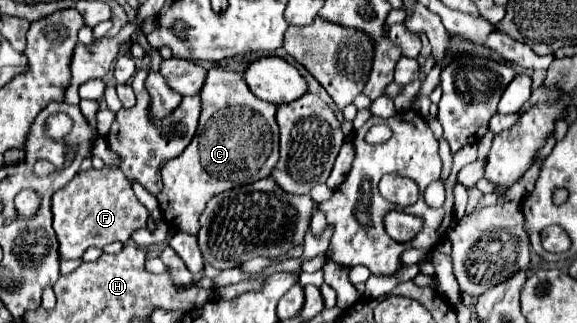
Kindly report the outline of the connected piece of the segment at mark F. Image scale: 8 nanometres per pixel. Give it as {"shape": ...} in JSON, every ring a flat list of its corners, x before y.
{"shape":[[116,167,78,171,72,183,52,195,52,215,62,259,80,259,88,247,104,247,112,241,126,243,132,231,148,221,146,207,136,199,130,181]]}

